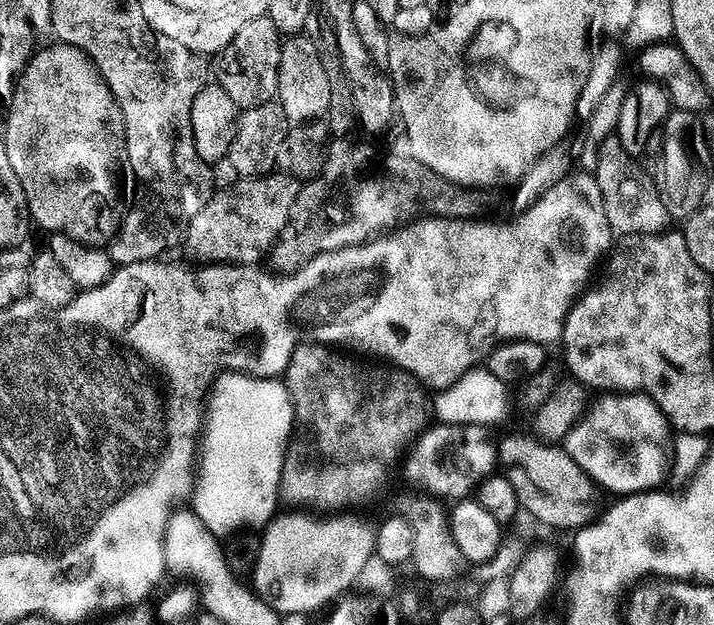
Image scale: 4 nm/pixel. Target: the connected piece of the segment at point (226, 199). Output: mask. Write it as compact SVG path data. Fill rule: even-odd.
M277 170L269 172L266 176L241 179L240 183L235 184L232 188L217 191L200 212L200 216L193 220L188 228L187 247L192 247L193 254L200 259L200 262L259 265L260 259L271 248L273 251L277 247L278 241L289 227L293 209L301 196L301 189L302 184L297 177Z

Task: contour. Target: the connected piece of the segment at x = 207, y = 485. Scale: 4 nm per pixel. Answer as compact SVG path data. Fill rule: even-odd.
M228 374L215 385L206 406L206 433L198 460L198 487L190 498L195 514L205 528L222 538L226 532L235 531L234 528L240 524L264 526L277 515L276 499L279 501L282 496L280 475L293 431L292 399L283 379Z

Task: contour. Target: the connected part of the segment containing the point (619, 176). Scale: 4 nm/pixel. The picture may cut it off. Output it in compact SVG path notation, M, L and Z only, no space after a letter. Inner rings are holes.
M616 134L608 135L598 149L600 157L596 160L594 175L598 190L602 190L602 206L606 206L606 218L617 237L654 234L665 231L670 217L660 197L660 190L655 179L648 177L648 172L640 162L634 162L623 149Z

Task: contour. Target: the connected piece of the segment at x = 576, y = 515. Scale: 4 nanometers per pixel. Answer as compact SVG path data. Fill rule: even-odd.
M535 435L504 436L495 445L499 471L514 486L521 509L548 528L575 530L597 519L597 485L592 483L563 447Z

